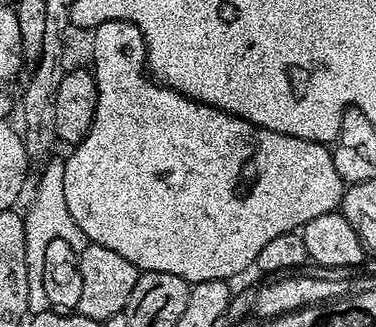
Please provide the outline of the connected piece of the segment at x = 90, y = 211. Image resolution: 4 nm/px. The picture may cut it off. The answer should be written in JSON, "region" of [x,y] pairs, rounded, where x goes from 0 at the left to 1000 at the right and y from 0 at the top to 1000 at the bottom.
{"region":[[[287,61],[261,86],[245,89],[242,110],[247,110],[242,217],[258,245],[258,333],[231,422],[221,422],[199,443],[186,462],[194,465],[186,477],[170,480],[168,520],[168,596],[178,602],[178,642],[189,642],[189,667],[210,679],[210,703],[221,703],[239,746],[285,752],[285,765],[306,765],[306,777],[338,789],[338,801],[348,801],[375,832],[441,829],[444,838],[476,841],[505,875],[564,856],[609,862],[617,859],[617,844],[630,844],[681,810],[689,765],[699,765],[699,752],[710,752],[721,728],[742,728],[742,716],[793,706],[809,697],[816,679],[827,679],[827,667],[848,667],[848,654],[904,639],[907,606],[923,566],[910,550],[902,520],[891,520],[886,468],[867,443],[691,391],[665,367],[646,367],[638,355],[614,352],[612,343],[564,330],[559,318],[529,318],[505,294],[439,266],[391,217],[386,119],[370,80],[348,67]]]}

